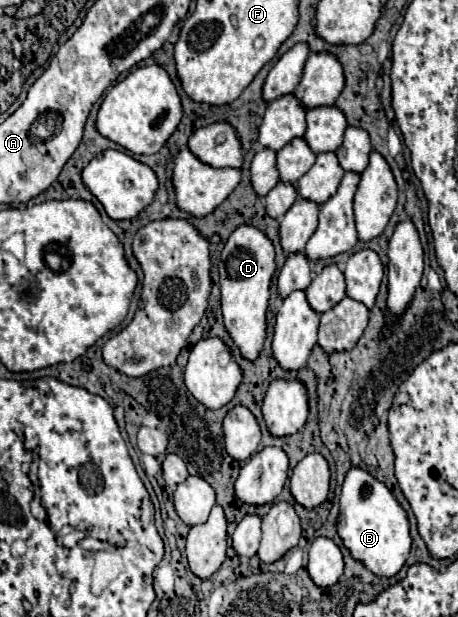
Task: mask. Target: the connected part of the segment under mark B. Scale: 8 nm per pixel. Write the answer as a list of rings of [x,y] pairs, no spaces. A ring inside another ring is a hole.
[[[351,468],[345,476],[337,534],[341,536],[343,546],[349,550],[353,560],[361,562],[379,578],[391,578],[399,574],[411,550],[409,520],[405,510],[399,506],[385,484],[379,484],[379,480],[375,480],[369,472],[363,472],[361,468]]]

